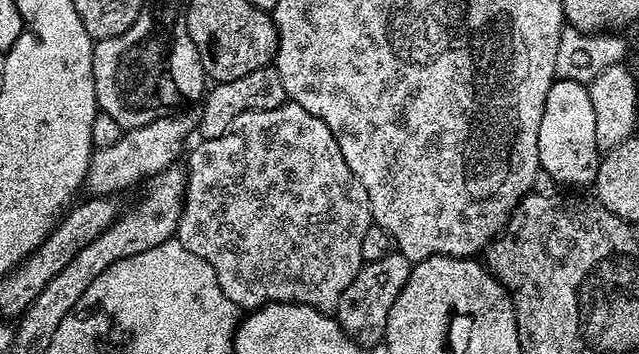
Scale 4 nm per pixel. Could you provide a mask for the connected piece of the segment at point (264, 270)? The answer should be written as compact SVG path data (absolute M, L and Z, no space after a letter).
M290 101L282 103L277 109L264 111L250 111L241 113L237 121L221 137L213 137L196 142L195 152L191 160L185 163L187 173L187 196L183 199L183 212L179 222L177 238L189 253L197 253L209 265L213 265L213 273L217 273L217 285L225 293L229 301L233 301L236 308L254 309L263 307L266 303L304 303L315 307L324 313L330 312L337 304L341 293L349 286L349 281L357 277L357 273L364 265L361 257L361 241L365 233L373 226L369 193L365 193L365 185L357 181L353 169L345 165L345 157L341 157L341 149L325 121L313 117L309 109L301 109L301 105Z

